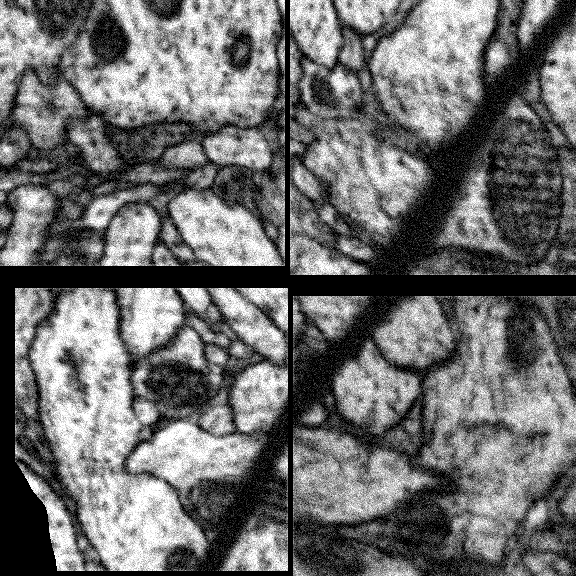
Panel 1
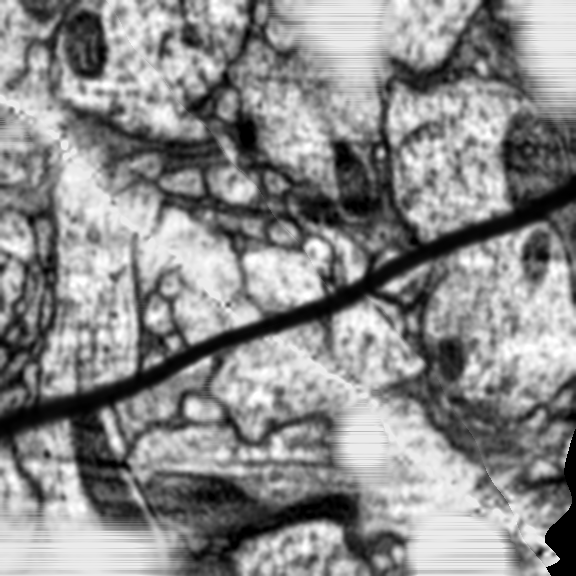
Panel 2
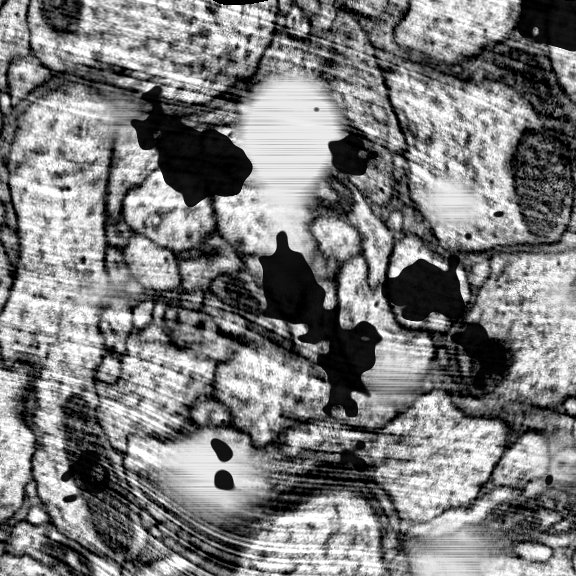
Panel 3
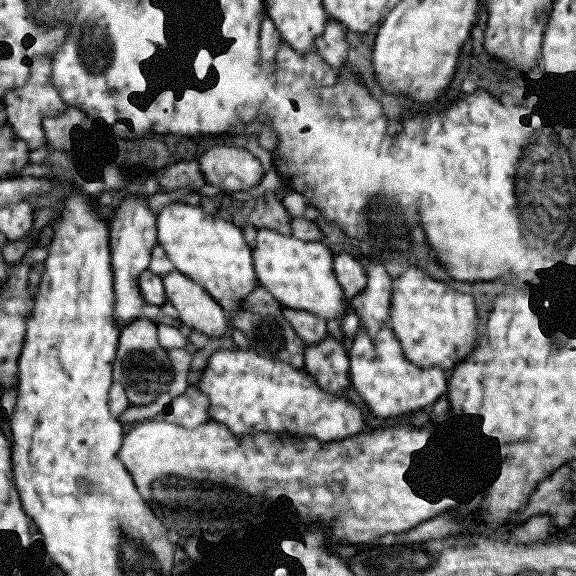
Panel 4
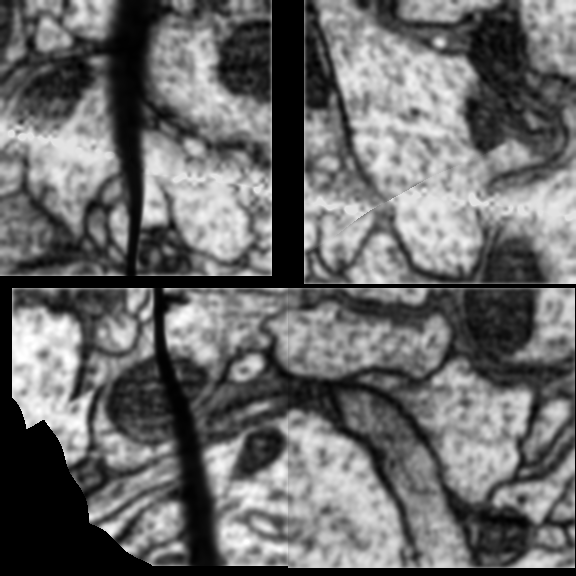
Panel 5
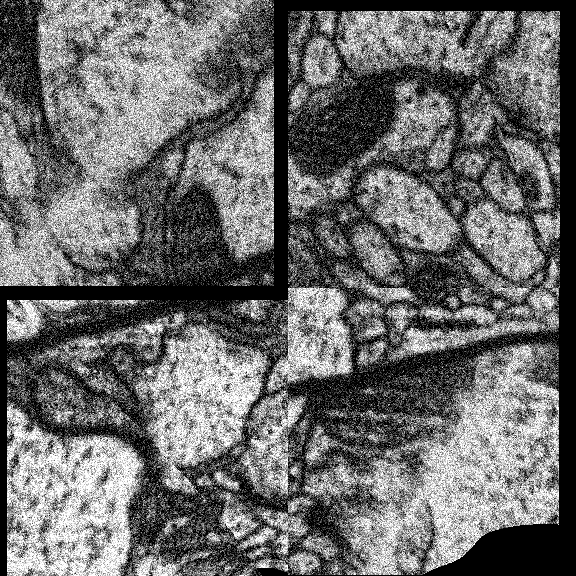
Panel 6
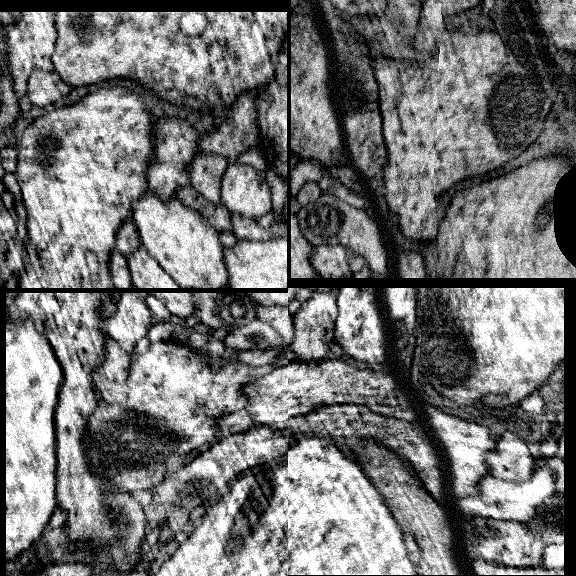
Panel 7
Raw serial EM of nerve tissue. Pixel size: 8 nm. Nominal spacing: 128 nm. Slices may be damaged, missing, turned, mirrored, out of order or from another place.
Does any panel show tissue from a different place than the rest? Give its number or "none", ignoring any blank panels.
none

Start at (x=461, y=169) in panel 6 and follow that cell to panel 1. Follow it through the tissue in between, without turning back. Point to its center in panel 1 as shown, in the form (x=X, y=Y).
(x=190, y=155)

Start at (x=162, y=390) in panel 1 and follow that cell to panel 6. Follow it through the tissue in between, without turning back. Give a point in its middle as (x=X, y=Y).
(x=399, y=317)

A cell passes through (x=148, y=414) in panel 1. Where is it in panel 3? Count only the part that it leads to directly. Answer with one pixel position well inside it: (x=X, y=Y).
(x=106, y=373)

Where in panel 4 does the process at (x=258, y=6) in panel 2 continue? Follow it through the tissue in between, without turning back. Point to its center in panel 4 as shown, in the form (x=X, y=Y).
(x=270, y=38)

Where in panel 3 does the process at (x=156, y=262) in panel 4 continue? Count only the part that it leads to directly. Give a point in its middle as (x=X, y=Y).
(x=117, y=234)

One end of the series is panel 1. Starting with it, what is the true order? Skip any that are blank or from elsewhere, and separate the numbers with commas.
1, 4, 2, 3, 7, 5, 6

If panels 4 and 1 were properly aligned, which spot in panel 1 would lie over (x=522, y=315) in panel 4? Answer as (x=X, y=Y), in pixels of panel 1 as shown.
(x=477, y=270)

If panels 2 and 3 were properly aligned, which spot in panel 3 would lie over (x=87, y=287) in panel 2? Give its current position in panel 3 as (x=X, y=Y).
(x=56, y=258)

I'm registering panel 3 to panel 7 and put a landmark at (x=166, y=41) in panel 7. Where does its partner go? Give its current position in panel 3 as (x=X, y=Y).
(x=153, y=24)

